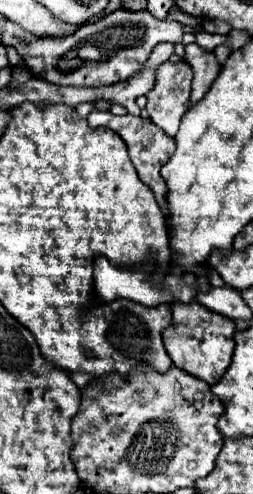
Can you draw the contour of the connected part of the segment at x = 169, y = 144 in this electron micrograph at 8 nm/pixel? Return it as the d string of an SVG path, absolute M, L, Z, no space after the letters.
M94 110L94 112L90 112L90 116L88 116L88 124L90 124L92 128L96 128L96 126L108 126L108 128L114 130L118 136L122 136L122 140L124 140L126 146L128 146L130 160L132 160L132 164L136 166L136 172L138 172L140 180L150 186L150 190L152 190L154 196L156 196L156 202L160 204L162 210L166 210L166 184L164 184L164 180L162 180L162 176L160 176L160 168L162 168L162 164L168 162L170 156L174 154L174 148L176 148L174 138L170 138L164 130L156 128L156 126L152 124L152 120L148 120L148 118L136 118L136 116L132 116L132 114L114 116L114 114L110 114L110 112Z

